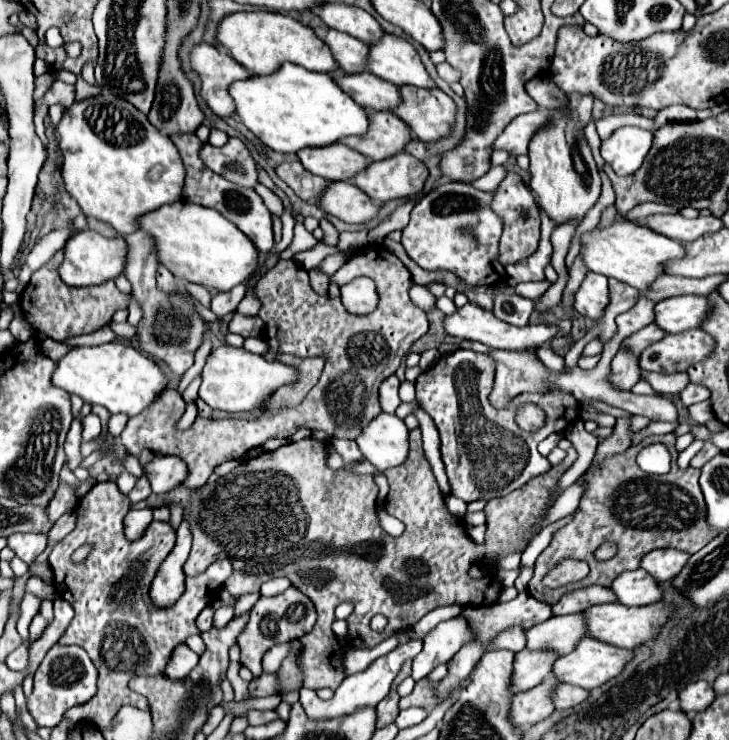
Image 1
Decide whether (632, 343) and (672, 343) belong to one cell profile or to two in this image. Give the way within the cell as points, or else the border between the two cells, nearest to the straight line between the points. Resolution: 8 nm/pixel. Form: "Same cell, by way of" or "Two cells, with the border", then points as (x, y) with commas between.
Two cells, with the border (638, 357), (643, 353), (643, 350), (647, 348), (647, 346), (650, 346), (651, 344), (654, 344), (655, 342), (662, 340), (666, 336), (666, 333)

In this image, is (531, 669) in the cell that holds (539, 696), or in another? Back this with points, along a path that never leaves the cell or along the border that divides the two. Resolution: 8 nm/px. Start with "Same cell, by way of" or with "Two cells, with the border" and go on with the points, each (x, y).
Two cells, with the border (514, 695), (531, 690), (531, 688), (542, 684), (548, 677), (552, 676)

